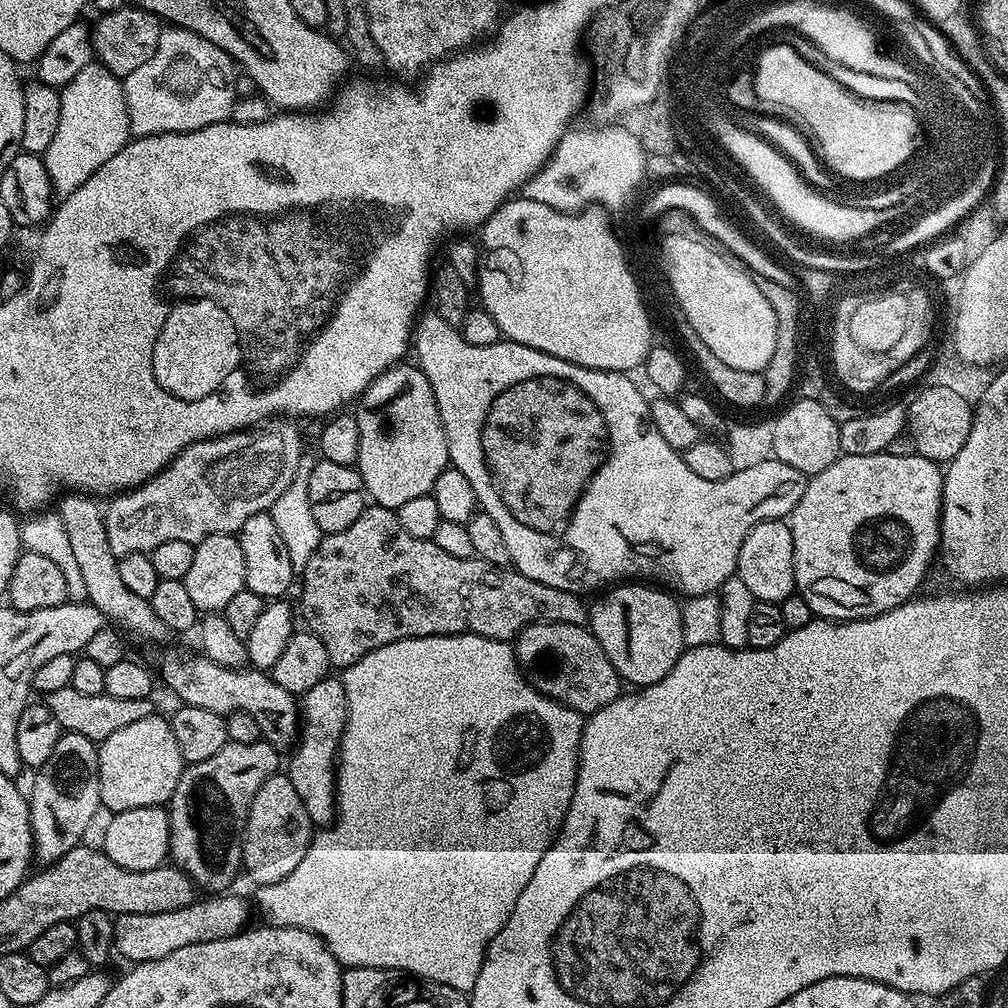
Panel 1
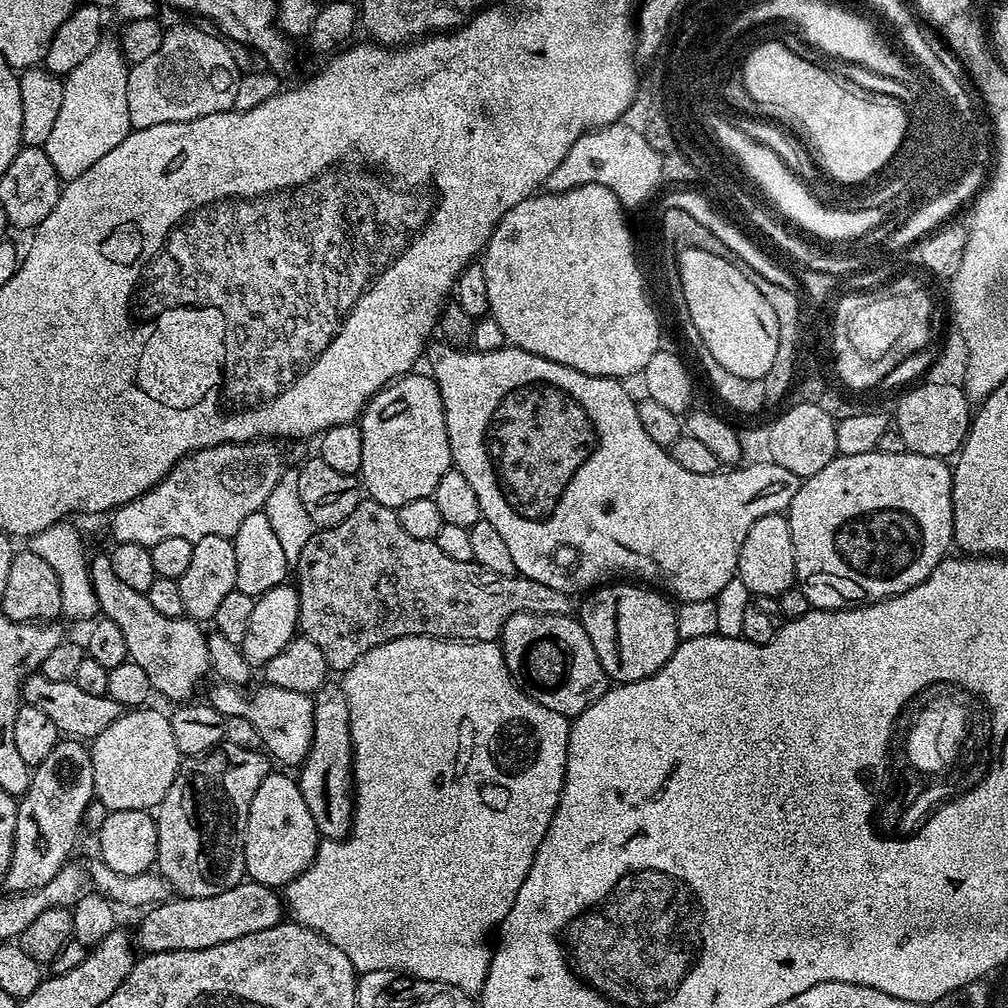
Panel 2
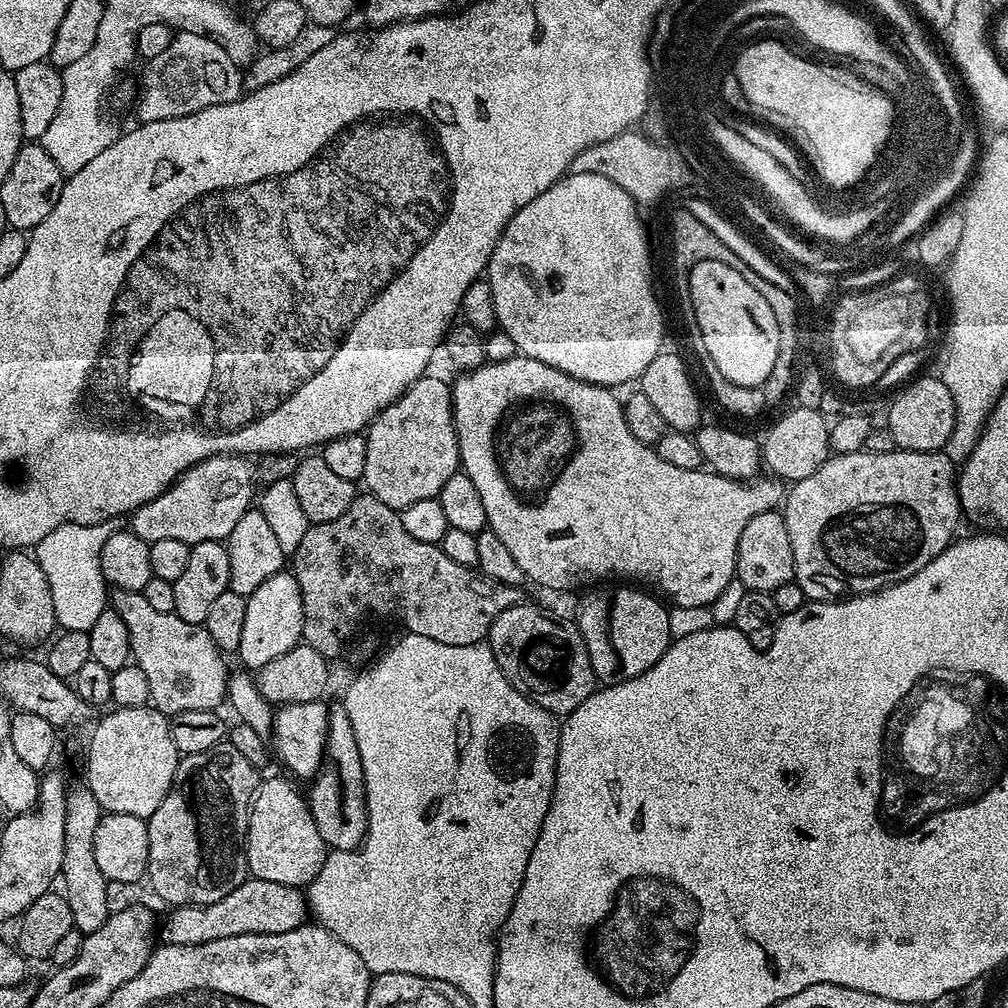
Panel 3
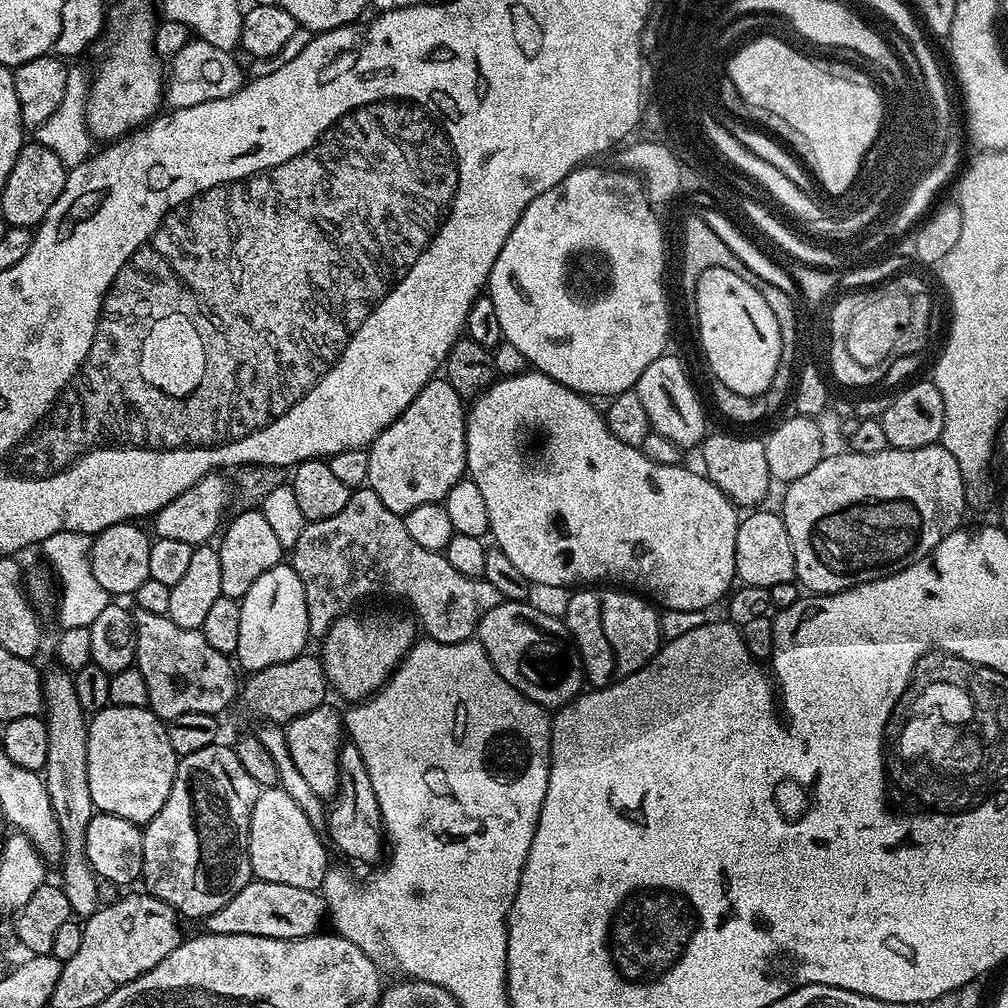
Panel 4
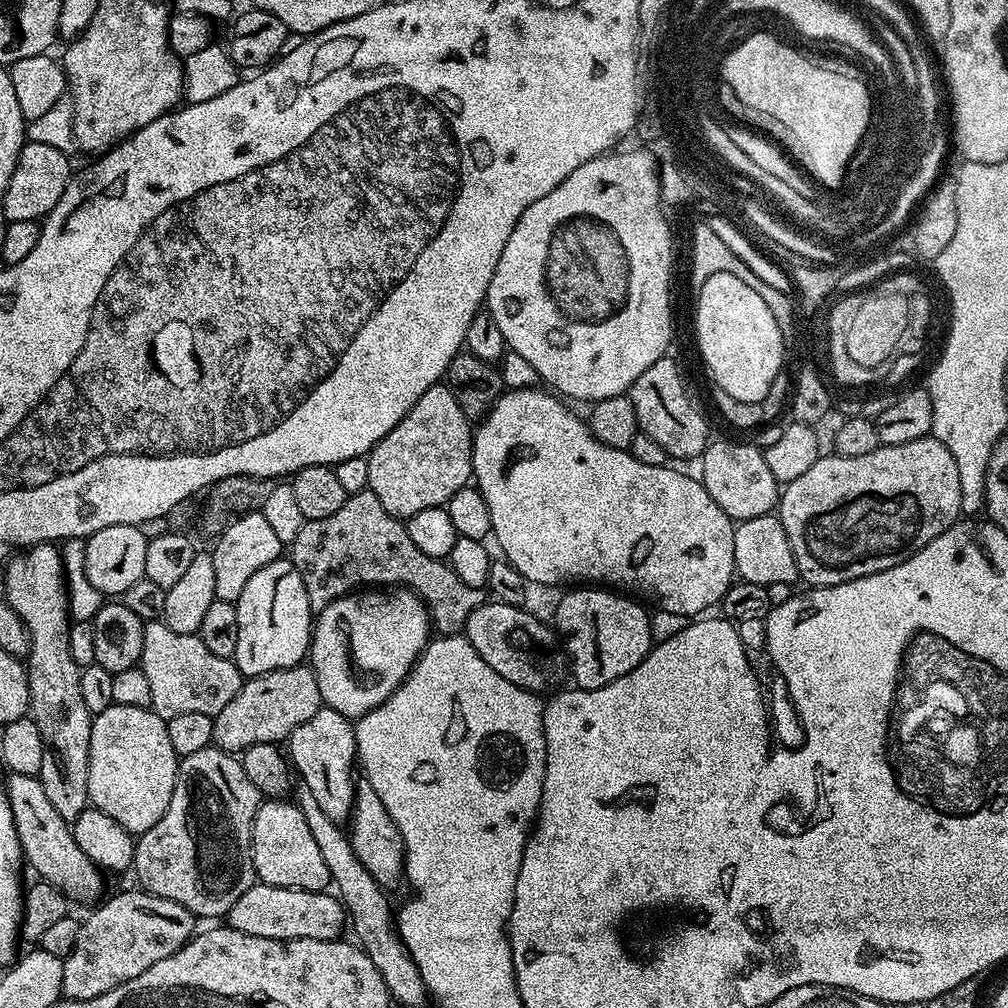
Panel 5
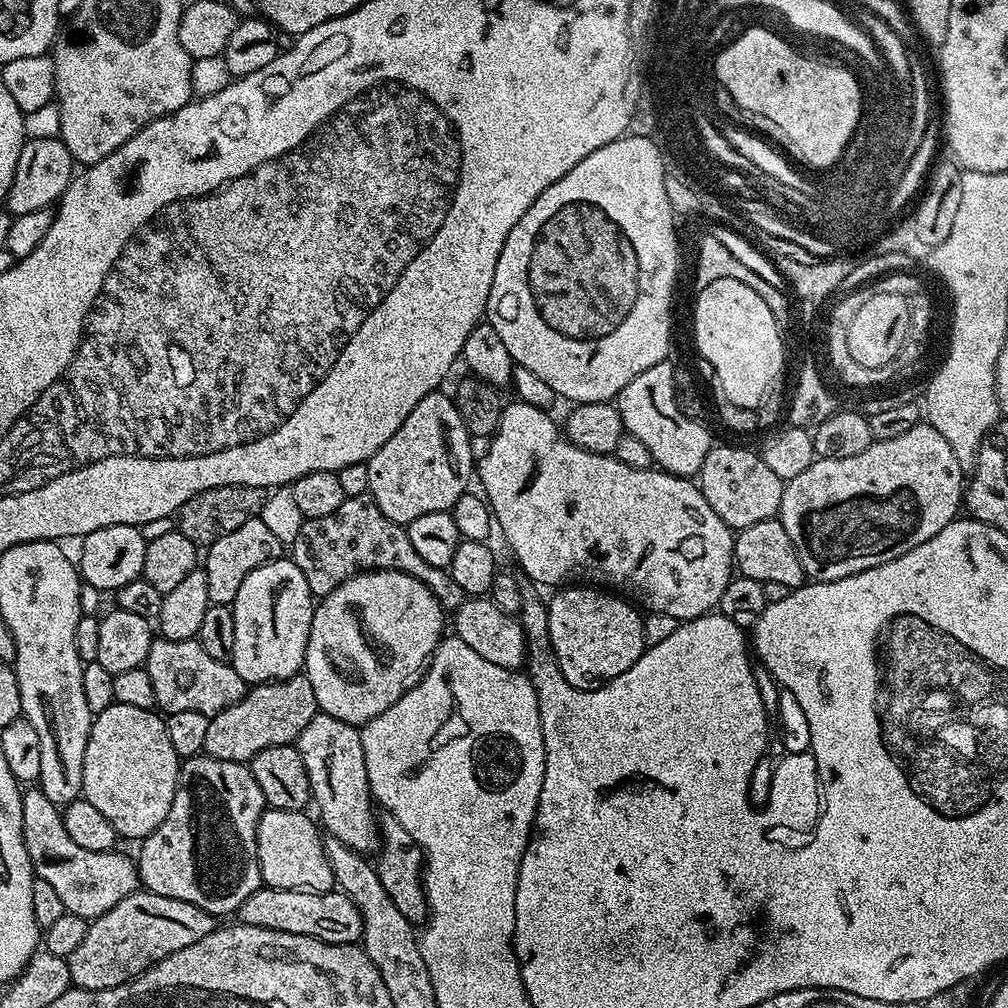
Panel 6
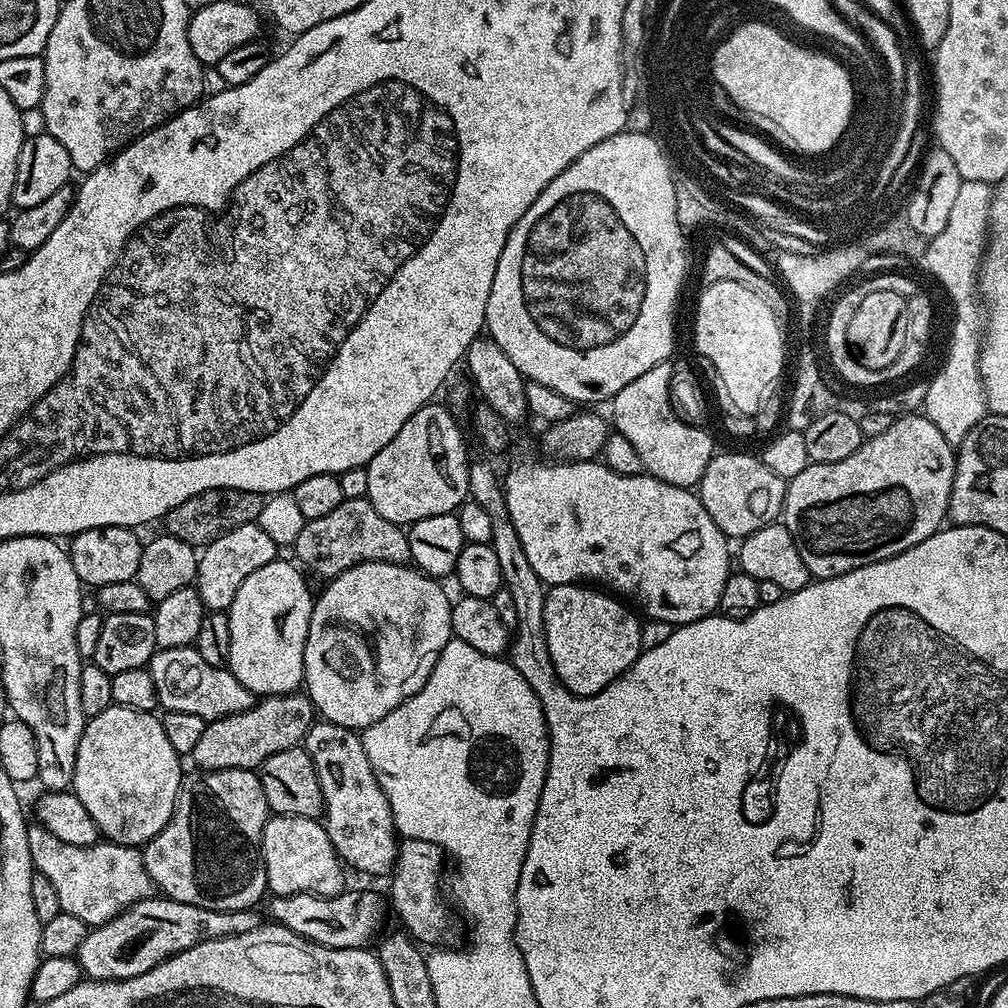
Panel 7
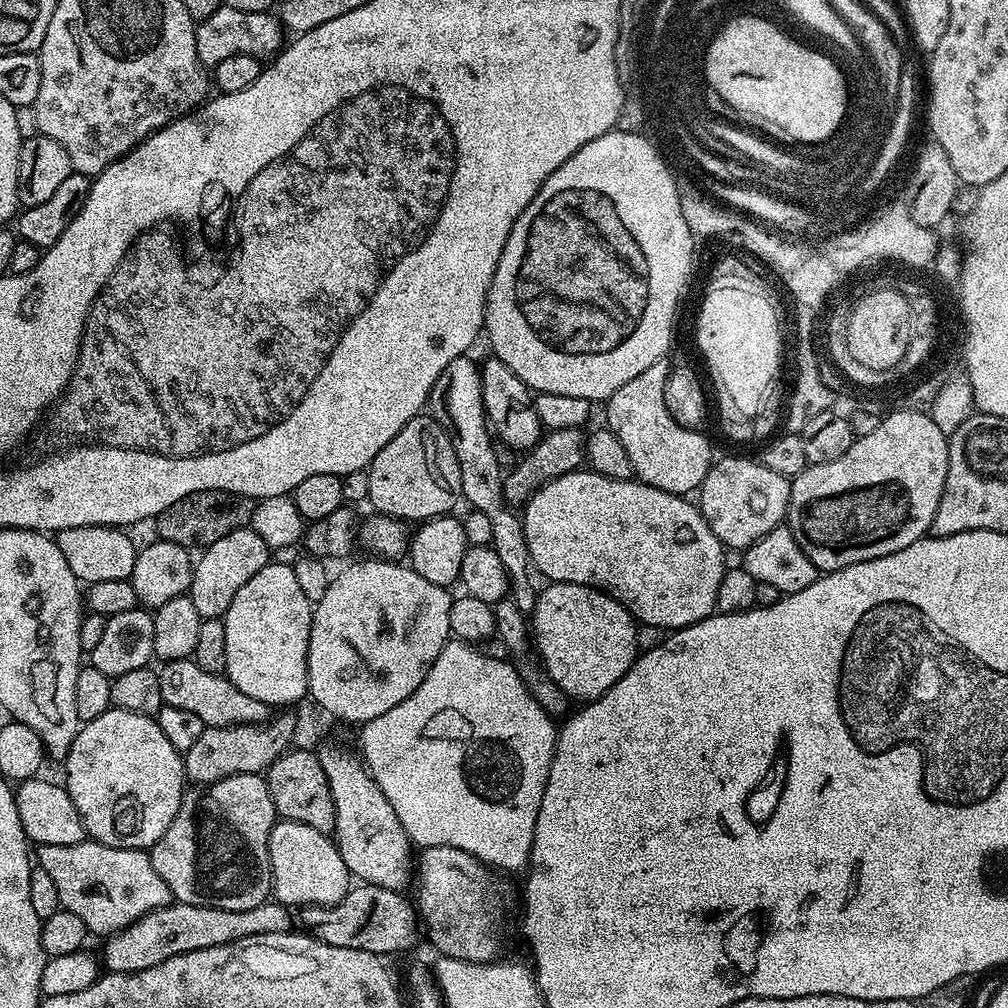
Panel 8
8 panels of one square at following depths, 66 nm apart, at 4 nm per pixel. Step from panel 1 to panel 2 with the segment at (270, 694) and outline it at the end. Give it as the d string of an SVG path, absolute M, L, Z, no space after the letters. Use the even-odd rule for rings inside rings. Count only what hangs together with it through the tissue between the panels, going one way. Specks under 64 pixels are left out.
M219 682L213 685L206 700L214 710L218 710L218 714L226 718L229 716L246 718L246 722L250 722L258 730L263 751L273 761L281 760L282 763L293 766L303 764L310 750L310 742L314 738L314 699L309 693L279 688L264 682L261 683L261 688L254 689L247 696L248 692L239 687Z

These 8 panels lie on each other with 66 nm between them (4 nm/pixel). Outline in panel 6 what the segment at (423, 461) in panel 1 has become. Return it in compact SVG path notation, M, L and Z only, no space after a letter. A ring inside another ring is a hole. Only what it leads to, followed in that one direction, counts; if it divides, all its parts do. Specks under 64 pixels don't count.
M443 391L432 392L410 410L406 422L398 426L396 433L382 445L368 460L370 486L367 495L378 502L378 510L386 514L394 522L408 525L414 518L422 518L422 514L447 512L462 498L462 494L469 491L474 480L474 456L472 460L473 437L469 436L466 426L462 422L462 414L458 414L455 399L451 395L443 396Z

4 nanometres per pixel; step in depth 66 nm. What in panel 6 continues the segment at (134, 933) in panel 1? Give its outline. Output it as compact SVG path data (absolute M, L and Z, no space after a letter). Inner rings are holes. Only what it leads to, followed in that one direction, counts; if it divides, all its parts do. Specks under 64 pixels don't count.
M262 886L238 910L241 924L278 930L286 934L302 934L327 944L356 944L363 934L363 920L358 906L342 891L299 892Z

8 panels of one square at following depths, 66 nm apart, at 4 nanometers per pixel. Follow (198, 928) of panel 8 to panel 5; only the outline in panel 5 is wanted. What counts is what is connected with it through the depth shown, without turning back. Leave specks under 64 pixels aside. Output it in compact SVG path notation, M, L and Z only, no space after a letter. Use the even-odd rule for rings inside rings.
M143 890L135 891L120 892L117 896L112 897L109 895L107 899L97 903L89 911L93 912L88 917L83 917L78 942L74 942L74 950L69 956L63 957L62 993L67 999L98 998L98 994L106 994L130 982L130 978L138 978L138 974L150 970L154 962L162 962L162 958L170 958L170 954L174 954L192 939L197 931L198 920L190 910L186 910L178 902L170 902L166 898L152 896Z

